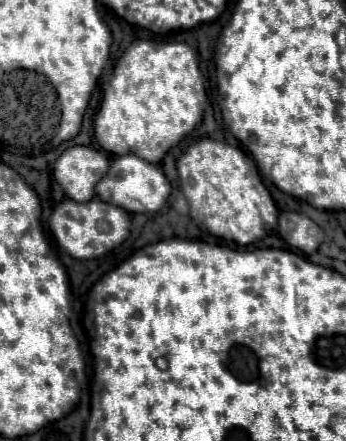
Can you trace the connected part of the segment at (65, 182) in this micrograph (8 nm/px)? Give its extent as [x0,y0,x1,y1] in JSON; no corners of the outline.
[54,145,110,201]

